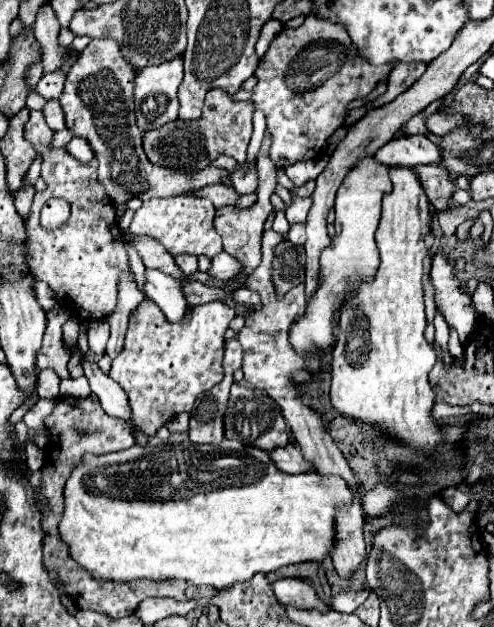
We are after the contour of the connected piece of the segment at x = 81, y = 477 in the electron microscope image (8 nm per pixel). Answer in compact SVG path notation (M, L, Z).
M223 440L217 446L211 444L193 444L193 442L179 442L179 444L161 444L155 446L153 442L147 446L131 446L125 452L113 452L113 454L101 454L101 456L85 456L85 460L73 470L71 478L67 480L65 486L65 512L59 522L59 532L61 538L69 544L69 552L77 564L87 568L97 580L117 580L117 582L129 582L135 578L151 578L151 580L163 580L163 578L179 578L195 586L211 586L215 590L225 590L233 586L235 582L245 582L251 580L257 572L269 574L275 572L283 566L289 564L301 564L301 562L323 562L327 556L331 556L335 548L335 536L337 536L337 514L347 512L349 504L359 498L361 510L365 518L385 518L385 516L395 516L397 512L409 514L413 518L413 528L415 532L423 532L425 524L429 524L429 516L425 512L425 502L419 500L417 496L403 496L403 492L387 482L379 482L371 488L363 486L357 482L355 488L347 484L347 480L341 480L341 476L321 476L319 472L303 472L303 474L285 474L281 472L271 456L265 450L253 448L253 446L243 446L241 442L231 442Z

